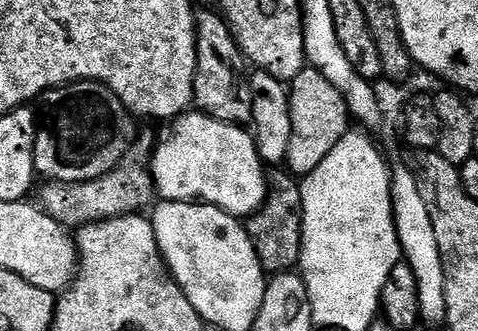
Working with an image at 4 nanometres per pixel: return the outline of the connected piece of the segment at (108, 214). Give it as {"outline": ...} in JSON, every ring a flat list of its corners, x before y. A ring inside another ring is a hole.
{"outline":[[143,134,137,135,132,141,132,147,114,170,102,174,102,178,77,184,45,183,43,185,45,188,40,192,39,203,48,215,65,226,92,224,95,220,113,220,116,216,143,213,153,207,158,196,150,167,153,153,154,141,152,142,150,137]]}

